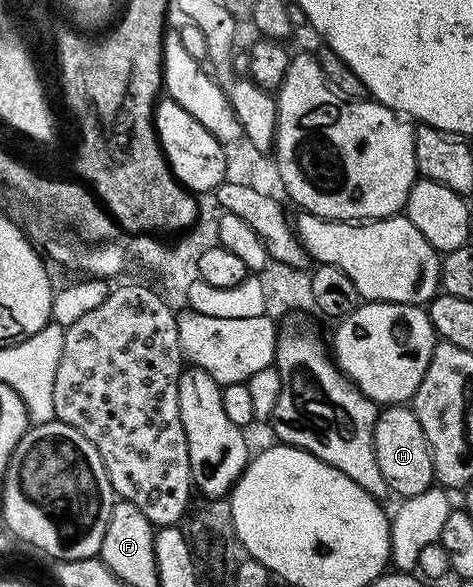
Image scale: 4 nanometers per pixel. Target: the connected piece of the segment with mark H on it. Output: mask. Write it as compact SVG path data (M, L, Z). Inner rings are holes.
M386 406L379 411L378 420L374 423L374 449L376 462L380 462L380 470L391 493L399 492L399 497L405 498L422 494L435 483L428 438L424 438L424 429L413 407Z

